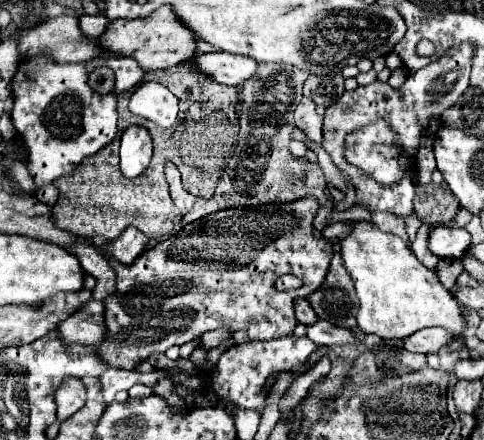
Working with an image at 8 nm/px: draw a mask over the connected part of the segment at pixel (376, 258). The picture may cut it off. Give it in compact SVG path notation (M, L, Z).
M360 220L354 222L352 234L340 238L338 242L342 248L344 266L354 280L360 300L360 312L356 316L360 330L378 334L384 340L402 340L422 328L440 326L454 334L454 340L446 346L446 350L456 352L466 348L464 332L468 322L460 304L456 302L454 294L440 284L438 276L416 258L402 238L384 234L372 222Z

